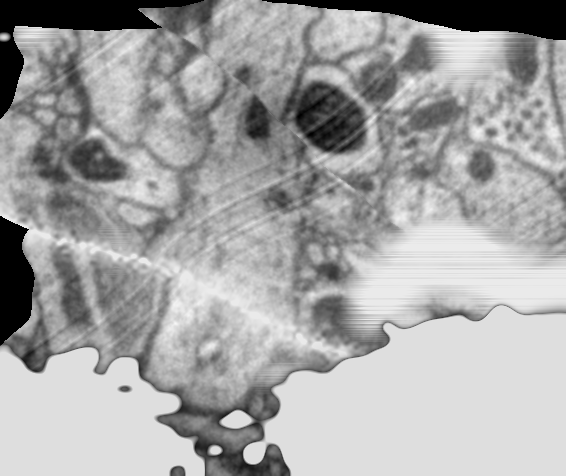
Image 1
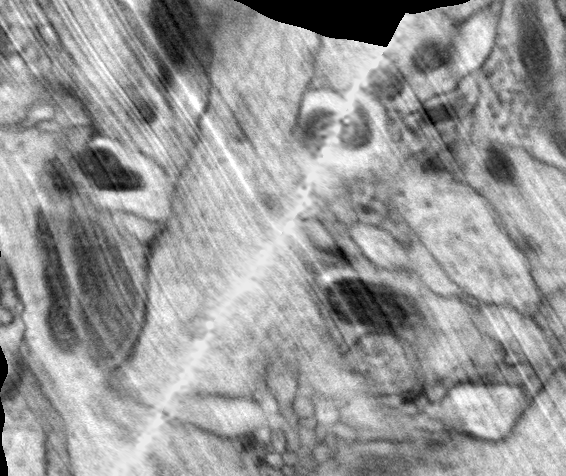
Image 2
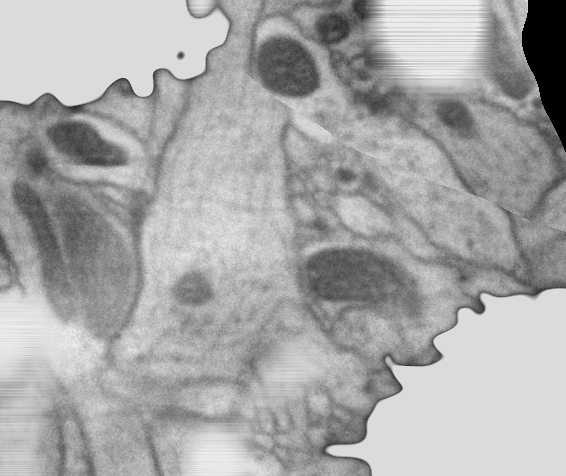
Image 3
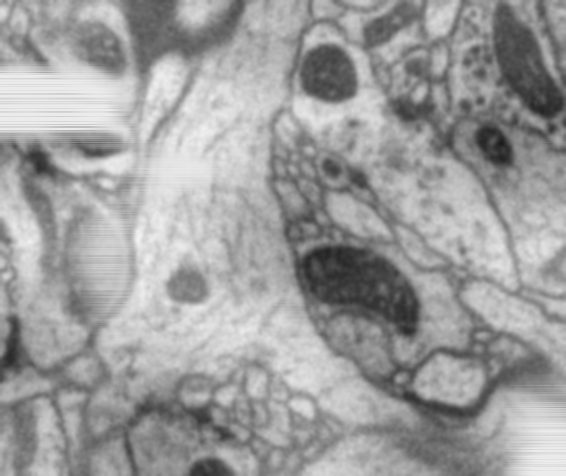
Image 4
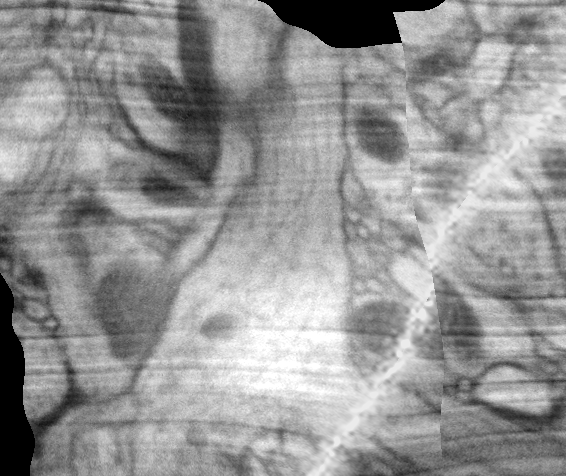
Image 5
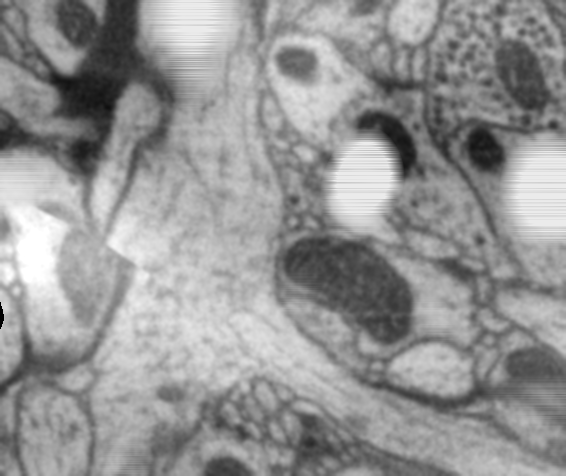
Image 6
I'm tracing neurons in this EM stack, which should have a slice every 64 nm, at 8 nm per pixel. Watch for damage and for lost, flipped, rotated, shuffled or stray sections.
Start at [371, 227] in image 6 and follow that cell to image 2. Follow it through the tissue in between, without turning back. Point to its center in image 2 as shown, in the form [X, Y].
[383, 249]

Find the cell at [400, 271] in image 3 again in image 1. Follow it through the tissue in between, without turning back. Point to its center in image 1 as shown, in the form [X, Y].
[345, 314]

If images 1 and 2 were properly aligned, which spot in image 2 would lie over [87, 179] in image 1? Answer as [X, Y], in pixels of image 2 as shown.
[100, 190]

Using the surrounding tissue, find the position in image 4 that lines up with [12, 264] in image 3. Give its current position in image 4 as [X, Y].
[10, 251]

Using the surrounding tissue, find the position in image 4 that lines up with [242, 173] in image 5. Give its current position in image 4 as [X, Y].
[163, 113]

